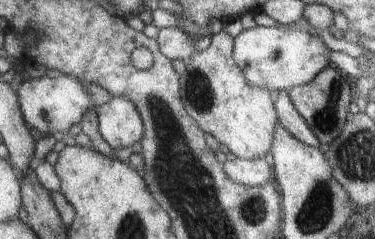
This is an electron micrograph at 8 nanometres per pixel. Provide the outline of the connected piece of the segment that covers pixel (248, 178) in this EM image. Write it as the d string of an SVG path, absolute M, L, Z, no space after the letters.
M233 158L225 162L225 172L237 180L237 184L257 186L265 184L272 179L270 166L265 159L241 159Z

